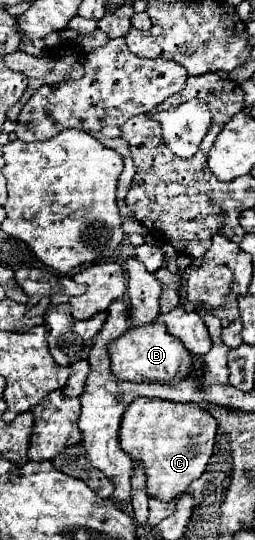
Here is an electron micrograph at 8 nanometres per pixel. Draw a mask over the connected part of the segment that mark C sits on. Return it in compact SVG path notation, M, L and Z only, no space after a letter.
M134 399L122 415L120 447L138 461L146 473L146 491L160 501L172 501L198 479L212 457L216 421L196 403L174 403L162 399Z

